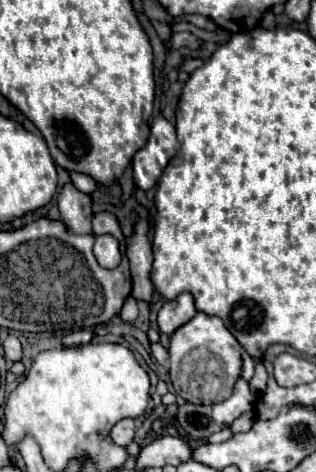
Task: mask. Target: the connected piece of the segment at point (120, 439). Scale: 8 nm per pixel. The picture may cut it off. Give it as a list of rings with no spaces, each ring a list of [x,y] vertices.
[[[121,419],[121,421],[111,429],[109,437],[111,437],[111,441],[113,441],[115,445],[121,445],[121,447],[129,445],[129,443],[133,441],[133,437],[135,437],[135,423],[133,423],[133,419]]]

